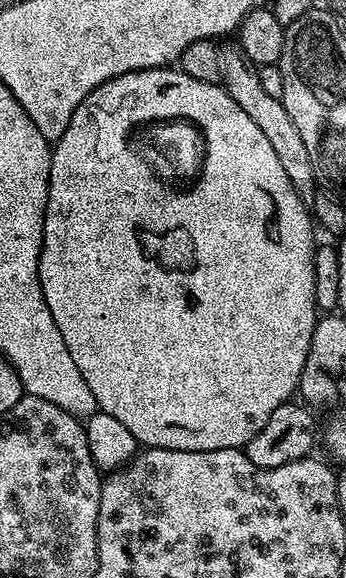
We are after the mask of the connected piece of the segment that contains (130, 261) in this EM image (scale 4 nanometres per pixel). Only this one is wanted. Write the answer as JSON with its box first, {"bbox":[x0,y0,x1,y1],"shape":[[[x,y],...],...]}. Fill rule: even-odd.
{"bbox":[37,67,319,451],"shape":[[[166,67],[119,75],[95,87],[95,91],[91,91],[91,95],[75,107],[75,115],[71,115],[67,131],[63,131],[51,149],[49,194],[37,278],[43,299],[51,311],[51,319],[55,319],[59,335],[63,335],[63,343],[67,343],[67,351],[71,351],[71,359],[75,359],[79,375],[83,375],[87,387],[91,387],[98,410],[111,415],[111,419],[119,419],[141,447],[219,451],[245,446],[261,430],[263,423],[271,419],[275,407],[286,404],[301,384],[303,363],[307,363],[311,335],[319,320],[319,306],[315,299],[313,229],[315,221],[310,210],[299,199],[291,179],[287,179],[287,171],[283,171],[271,143],[267,143],[263,131],[255,127],[253,120],[245,117],[243,107],[239,107],[239,103],[235,103],[220,84],[203,83],[199,79],[191,79],[191,75],[181,72],[180,68]],[[162,114],[169,119],[188,119],[204,136],[205,160],[199,176],[192,182],[193,189],[168,189],[159,178],[153,177],[152,167],[129,142],[136,125],[144,126],[150,119],[160,118]]]}

